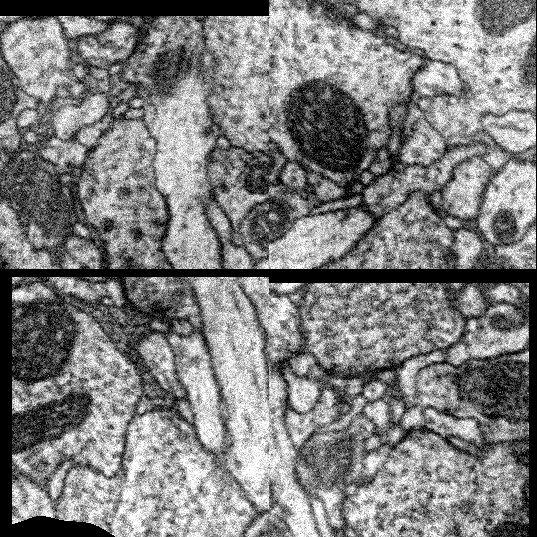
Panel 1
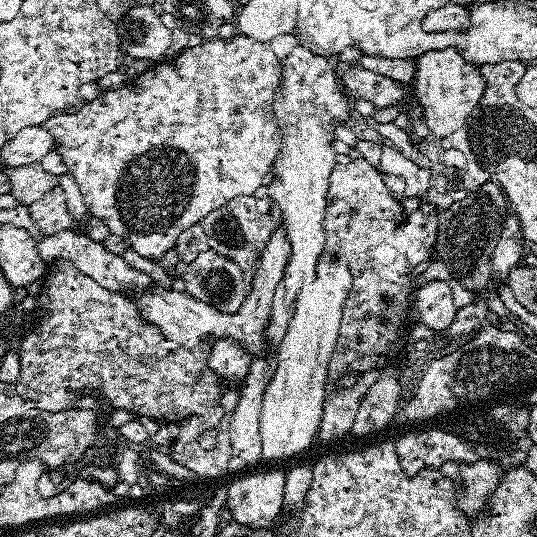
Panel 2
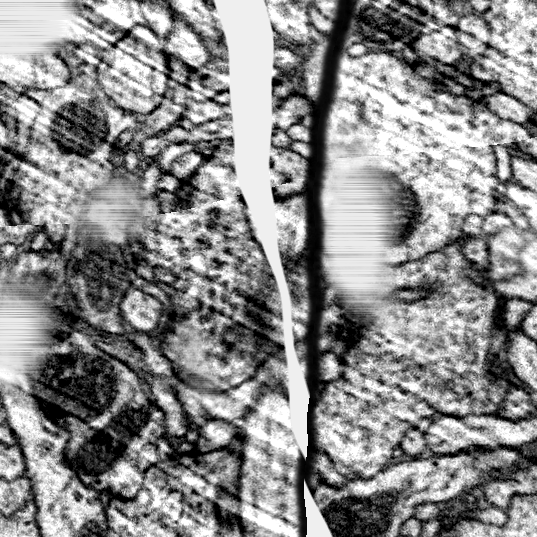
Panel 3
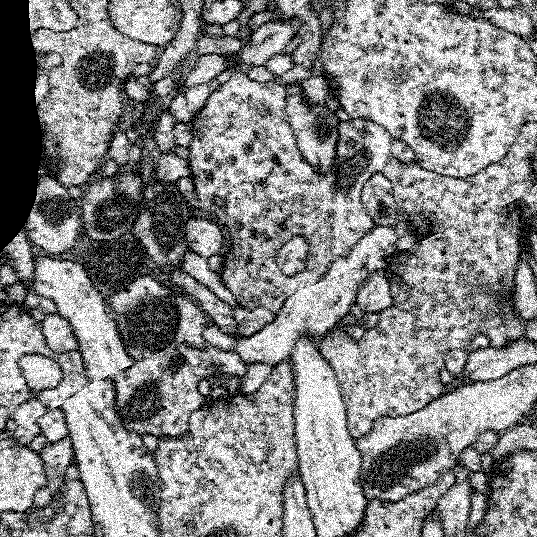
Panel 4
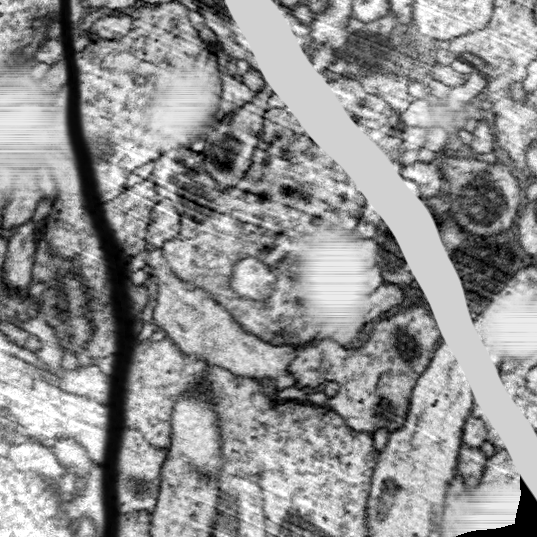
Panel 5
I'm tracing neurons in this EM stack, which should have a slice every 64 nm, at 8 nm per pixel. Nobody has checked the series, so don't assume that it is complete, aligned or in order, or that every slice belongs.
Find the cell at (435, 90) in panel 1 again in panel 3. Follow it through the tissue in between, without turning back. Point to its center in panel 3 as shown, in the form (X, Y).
(526, 172)

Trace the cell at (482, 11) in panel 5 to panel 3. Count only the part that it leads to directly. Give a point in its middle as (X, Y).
(133, 74)

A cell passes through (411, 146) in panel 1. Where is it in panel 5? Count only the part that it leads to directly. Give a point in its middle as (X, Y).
(23, 203)

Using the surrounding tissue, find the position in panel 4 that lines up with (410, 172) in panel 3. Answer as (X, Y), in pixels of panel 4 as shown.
(467, 83)

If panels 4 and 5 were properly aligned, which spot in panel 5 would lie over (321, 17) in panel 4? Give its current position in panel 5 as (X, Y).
(225, 43)

